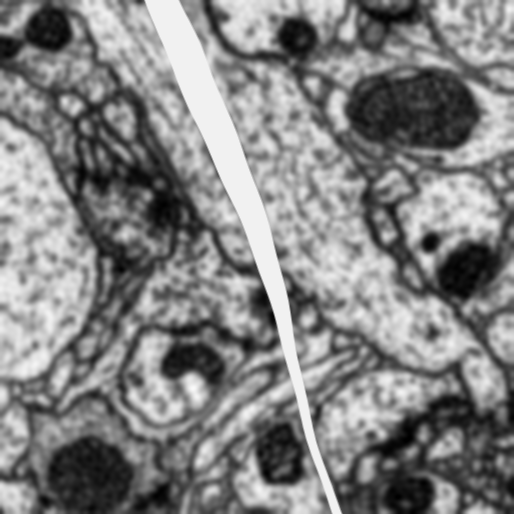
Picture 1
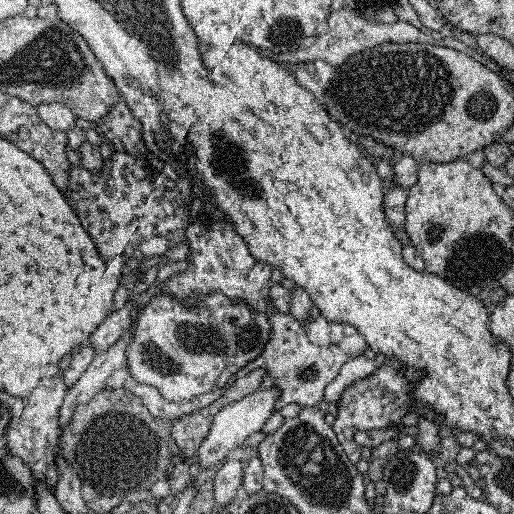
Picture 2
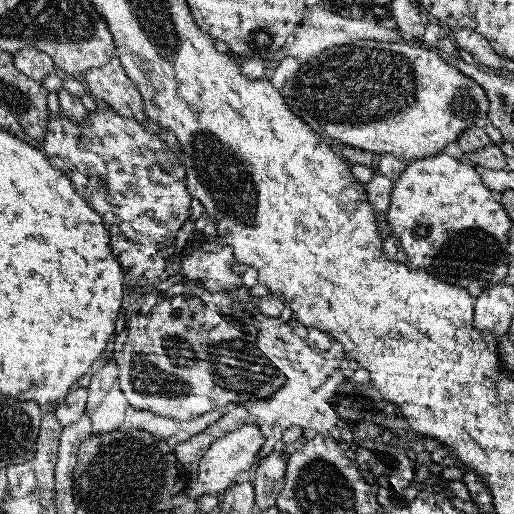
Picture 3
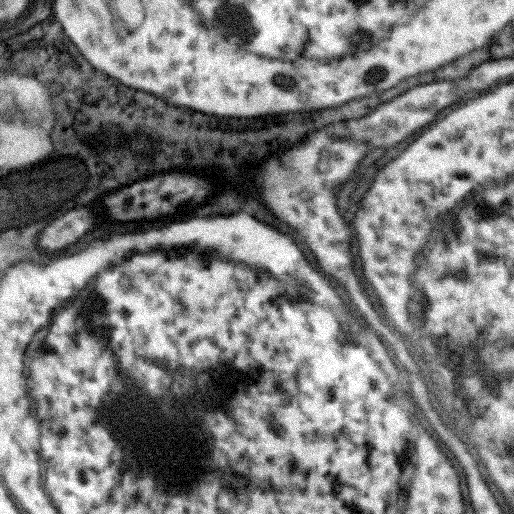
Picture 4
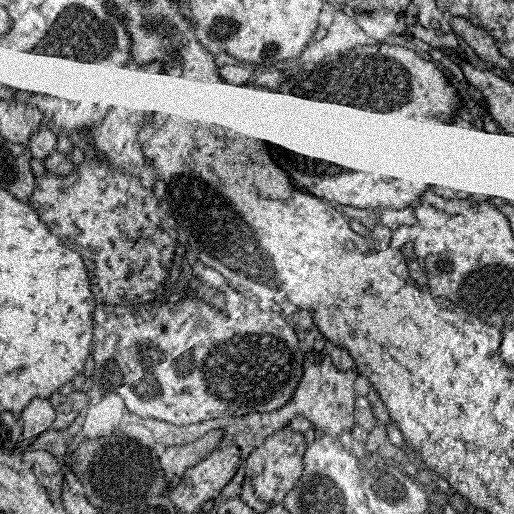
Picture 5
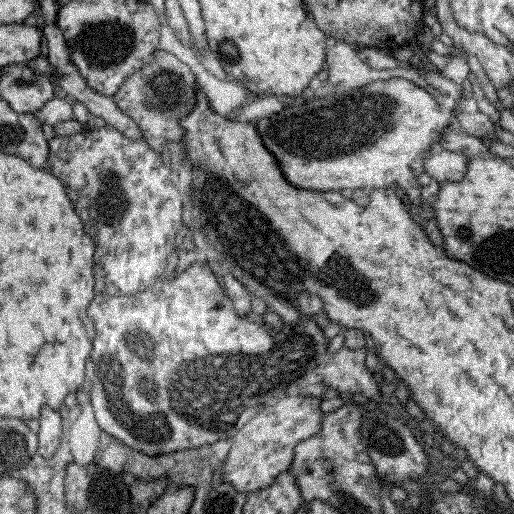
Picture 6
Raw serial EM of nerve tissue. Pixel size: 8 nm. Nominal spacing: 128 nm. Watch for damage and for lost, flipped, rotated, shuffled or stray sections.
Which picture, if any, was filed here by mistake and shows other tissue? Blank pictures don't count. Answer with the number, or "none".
4

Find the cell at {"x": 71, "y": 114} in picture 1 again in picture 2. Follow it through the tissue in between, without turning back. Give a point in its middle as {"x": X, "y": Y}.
{"x": 59, "y": 118}

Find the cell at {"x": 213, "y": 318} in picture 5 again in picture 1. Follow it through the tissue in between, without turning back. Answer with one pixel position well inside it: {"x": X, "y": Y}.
{"x": 170, "y": 376}

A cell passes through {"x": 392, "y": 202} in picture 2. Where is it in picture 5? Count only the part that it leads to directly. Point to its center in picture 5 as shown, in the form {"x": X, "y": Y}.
{"x": 382, "y": 236}

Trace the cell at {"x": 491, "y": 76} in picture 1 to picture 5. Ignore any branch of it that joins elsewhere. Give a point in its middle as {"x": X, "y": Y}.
{"x": 481, "y": 41}

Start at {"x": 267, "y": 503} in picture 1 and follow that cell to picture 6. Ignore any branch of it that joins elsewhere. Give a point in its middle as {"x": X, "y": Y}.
{"x": 334, "y": 467}

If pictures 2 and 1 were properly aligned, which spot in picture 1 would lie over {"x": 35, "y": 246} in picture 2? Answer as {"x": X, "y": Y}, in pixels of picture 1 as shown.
{"x": 32, "y": 238}

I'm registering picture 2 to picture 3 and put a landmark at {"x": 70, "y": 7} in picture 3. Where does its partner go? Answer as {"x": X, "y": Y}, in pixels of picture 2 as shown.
{"x": 82, "y": 53}

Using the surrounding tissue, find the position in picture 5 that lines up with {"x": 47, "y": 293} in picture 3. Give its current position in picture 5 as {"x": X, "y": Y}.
{"x": 17, "y": 312}

